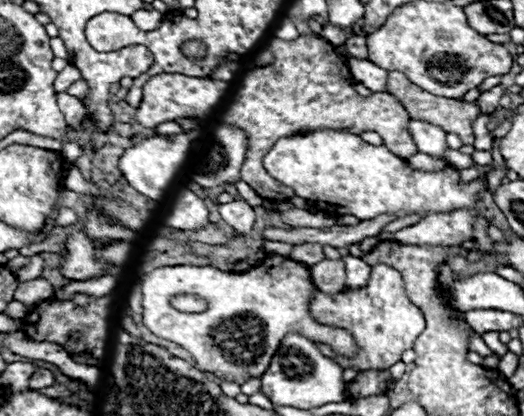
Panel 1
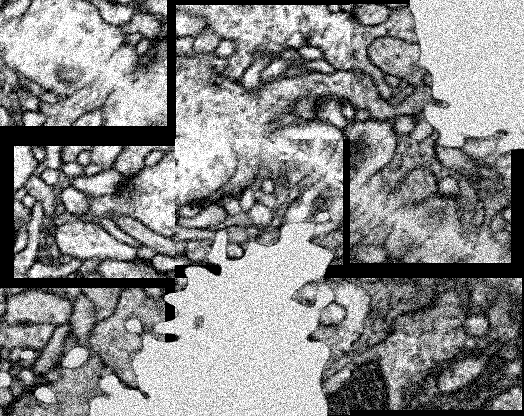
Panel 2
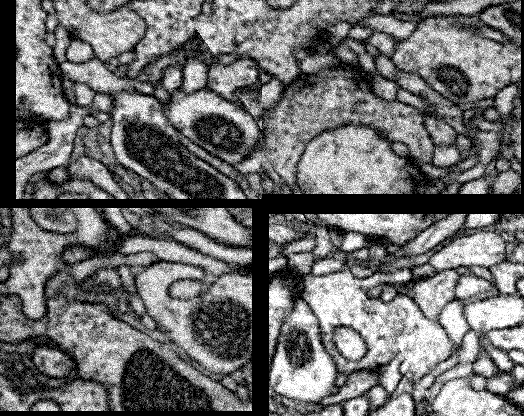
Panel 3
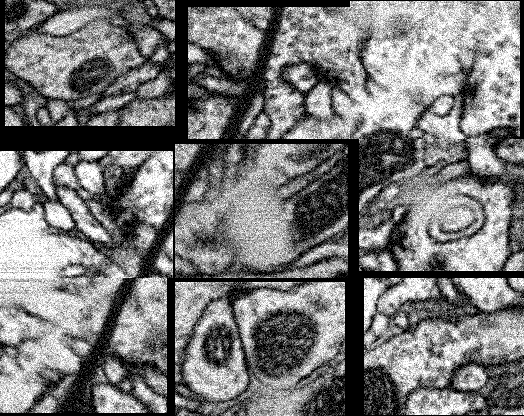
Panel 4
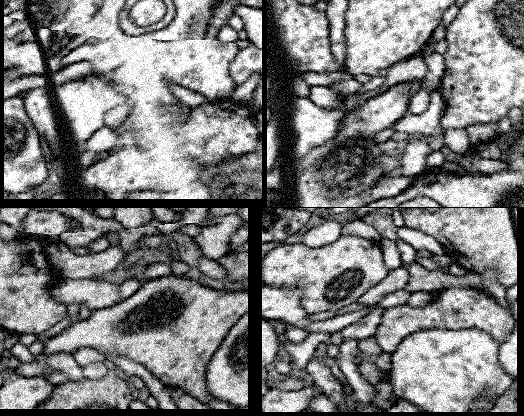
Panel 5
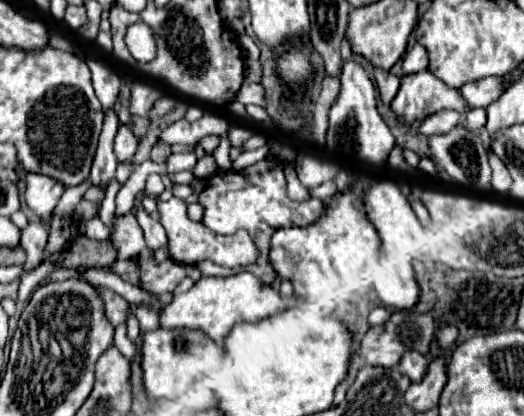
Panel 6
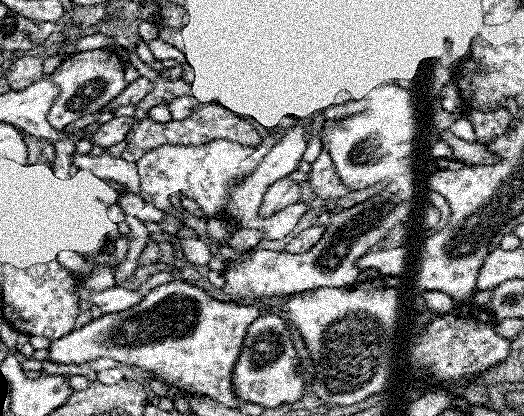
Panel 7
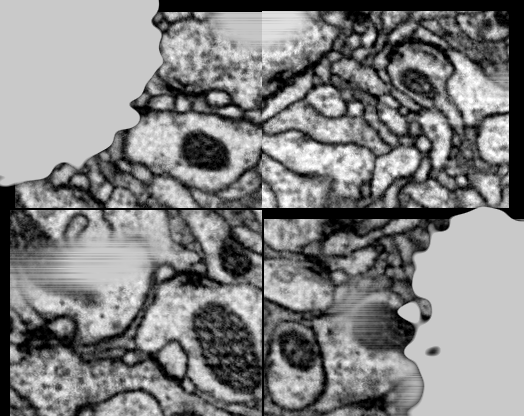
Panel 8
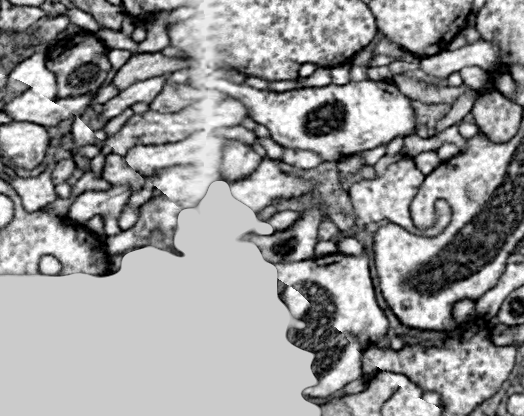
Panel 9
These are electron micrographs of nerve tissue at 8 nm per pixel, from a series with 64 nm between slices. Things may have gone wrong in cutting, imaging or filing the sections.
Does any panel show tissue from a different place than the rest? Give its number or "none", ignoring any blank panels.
6

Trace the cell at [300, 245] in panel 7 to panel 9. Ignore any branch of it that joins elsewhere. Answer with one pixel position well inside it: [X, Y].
[282, 221]

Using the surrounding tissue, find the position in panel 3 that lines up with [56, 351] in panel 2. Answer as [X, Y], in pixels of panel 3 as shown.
[483, 358]

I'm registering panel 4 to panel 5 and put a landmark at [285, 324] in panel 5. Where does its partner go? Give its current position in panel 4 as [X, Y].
[35, 112]

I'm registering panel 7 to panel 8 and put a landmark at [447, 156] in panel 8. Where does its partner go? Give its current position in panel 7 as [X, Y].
[60, 163]

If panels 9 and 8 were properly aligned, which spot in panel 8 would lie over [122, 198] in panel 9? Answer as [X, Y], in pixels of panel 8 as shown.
[397, 191]

